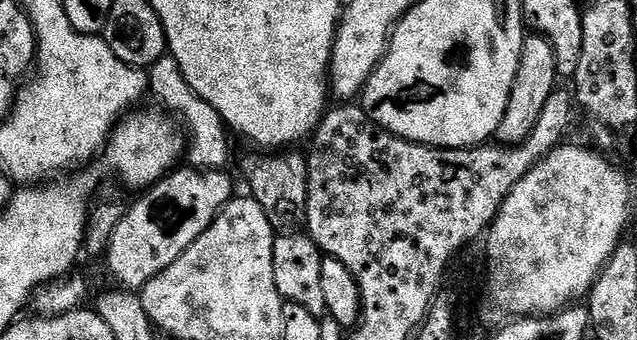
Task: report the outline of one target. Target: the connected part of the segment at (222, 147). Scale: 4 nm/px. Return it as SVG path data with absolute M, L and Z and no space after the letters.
M165 53L151 64L150 70L150 91L157 95L166 106L178 111L187 121L188 129L192 133L192 148L188 155L191 166L197 169L224 169L228 163L228 135L229 128L224 122L223 115L215 106L212 107L188 84L186 76L180 72L176 64L177 56L172 53Z

